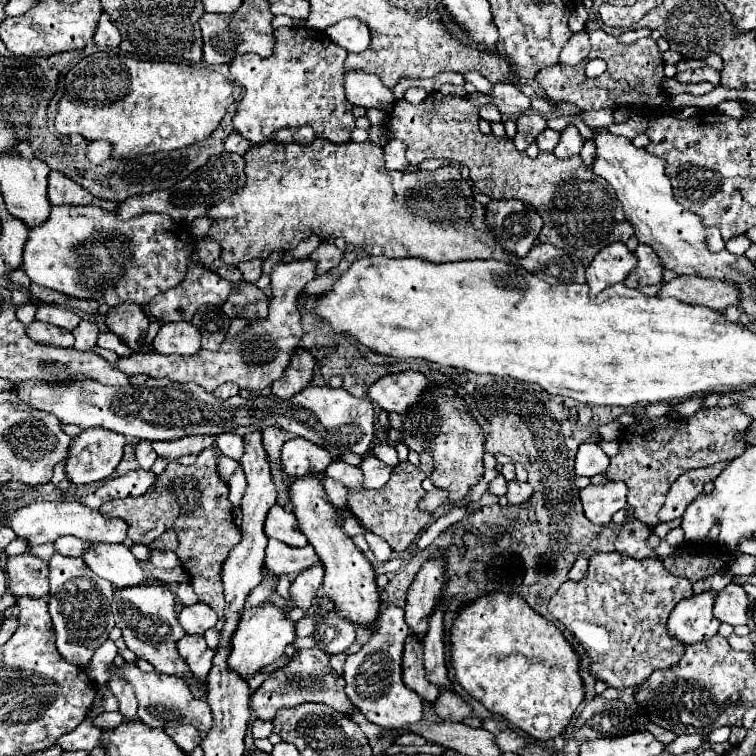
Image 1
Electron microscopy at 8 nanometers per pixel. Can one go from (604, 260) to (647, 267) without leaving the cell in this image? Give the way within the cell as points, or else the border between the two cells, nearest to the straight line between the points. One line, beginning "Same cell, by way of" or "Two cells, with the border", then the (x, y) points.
Two cells, with the border (624, 282), (625, 279), (629, 276), (629, 273), (632, 273), (635, 270), (635, 267), (637, 267), (638, 259), (634, 253)

